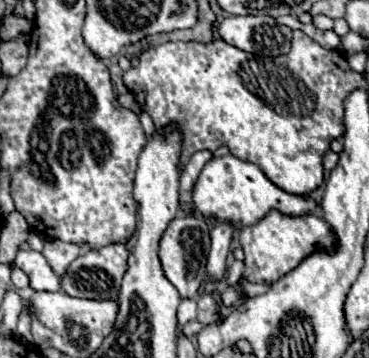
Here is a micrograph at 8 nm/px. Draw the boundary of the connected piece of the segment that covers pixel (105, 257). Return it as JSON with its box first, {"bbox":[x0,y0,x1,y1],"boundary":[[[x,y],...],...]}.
{"bbox":[60,243,126,299],"boundary":[[[112,243],[102,249],[84,249],[82,255],[78,255],[66,269],[66,273],[60,277],[62,291],[66,291],[72,297],[86,297],[86,299],[116,299],[120,293],[122,275],[126,271],[126,247],[122,243]]]}

